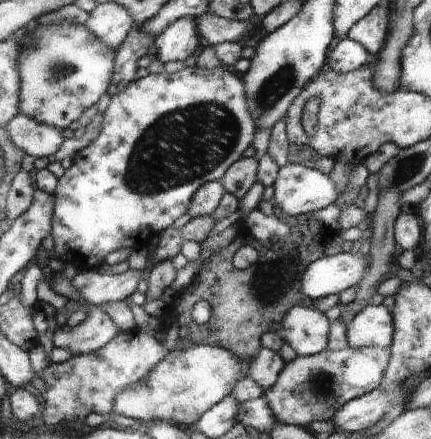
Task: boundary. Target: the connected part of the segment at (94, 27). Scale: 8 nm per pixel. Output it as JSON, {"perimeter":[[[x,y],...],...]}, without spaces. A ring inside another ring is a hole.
{"perimeter":[[[114,1],[99,3],[96,8],[89,13],[91,17],[87,18],[84,26],[89,31],[92,31],[101,41],[104,41],[111,47],[116,47],[117,50],[118,46],[125,41],[129,30],[136,26],[134,17],[125,9],[125,6]]]}

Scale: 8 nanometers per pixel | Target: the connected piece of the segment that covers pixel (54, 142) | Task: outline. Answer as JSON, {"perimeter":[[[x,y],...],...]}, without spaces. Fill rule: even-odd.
{"perimeter":[[[19,112],[5,129],[15,146],[34,158],[48,158],[56,154],[65,140],[62,129],[37,123]]]}

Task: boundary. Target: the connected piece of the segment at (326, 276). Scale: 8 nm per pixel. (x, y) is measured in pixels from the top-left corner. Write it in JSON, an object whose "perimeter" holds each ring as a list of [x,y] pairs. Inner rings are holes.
{"perimeter":[[[342,251],[312,261],[304,270],[301,289],[306,298],[318,300],[356,286],[365,275],[365,257]]]}

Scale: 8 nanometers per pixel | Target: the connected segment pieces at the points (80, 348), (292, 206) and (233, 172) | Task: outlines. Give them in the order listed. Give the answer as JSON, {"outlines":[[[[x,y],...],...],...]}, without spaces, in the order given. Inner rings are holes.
{"outlines":[[[[89,305],[88,308],[89,312],[83,323],[75,327],[58,327],[54,331],[54,348],[65,348],[73,355],[93,353],[124,329],[125,325],[115,323],[100,306]]],[[[296,163],[279,168],[273,187],[274,204],[294,217],[326,208],[341,194],[329,175]]],[[[240,157],[231,164],[219,180],[224,192],[235,196],[239,201],[244,198],[257,181],[258,163],[259,161],[252,157]]]]}

